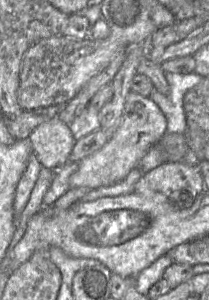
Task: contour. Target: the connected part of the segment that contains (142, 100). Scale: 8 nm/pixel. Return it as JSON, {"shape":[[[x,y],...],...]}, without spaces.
{"shape":[[[131,91],[126,98],[119,127],[101,149],[77,163],[78,169],[69,179],[70,188],[97,189],[122,181],[165,133],[167,120],[161,109],[149,97]]]}

